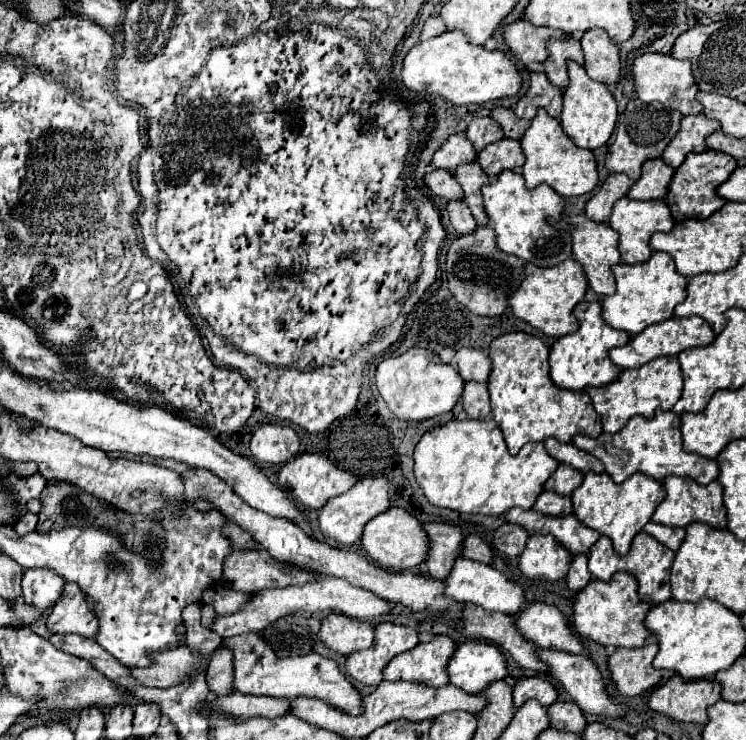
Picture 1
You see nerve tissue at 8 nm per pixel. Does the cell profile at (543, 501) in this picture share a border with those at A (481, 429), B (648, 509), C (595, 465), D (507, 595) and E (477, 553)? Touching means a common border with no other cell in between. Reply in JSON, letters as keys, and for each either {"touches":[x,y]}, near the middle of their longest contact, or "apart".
{"A":{"touches":[537,498]},"B":{"touches":[571,503]},"C":"apart","D":"apart","E":"apart"}

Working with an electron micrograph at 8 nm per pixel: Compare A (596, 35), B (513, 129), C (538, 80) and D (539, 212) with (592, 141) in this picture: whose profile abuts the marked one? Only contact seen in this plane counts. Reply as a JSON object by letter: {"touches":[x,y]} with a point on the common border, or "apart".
{"A":{"touches":[596,79]},"B":"apart","C":{"touches":[562,105]},"D":"apart"}

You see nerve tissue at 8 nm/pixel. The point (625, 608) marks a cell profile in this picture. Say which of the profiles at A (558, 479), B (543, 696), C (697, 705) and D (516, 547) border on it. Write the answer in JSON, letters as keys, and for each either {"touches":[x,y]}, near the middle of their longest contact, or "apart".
{"A":"apart","B":"apart","C":"apart","D":"apart"}

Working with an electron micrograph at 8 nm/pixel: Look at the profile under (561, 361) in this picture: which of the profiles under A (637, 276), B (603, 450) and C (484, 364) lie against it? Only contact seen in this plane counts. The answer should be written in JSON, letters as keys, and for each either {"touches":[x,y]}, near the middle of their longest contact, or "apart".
{"A":{"touches":[609,324]},"B":"apart","C":"apart"}

